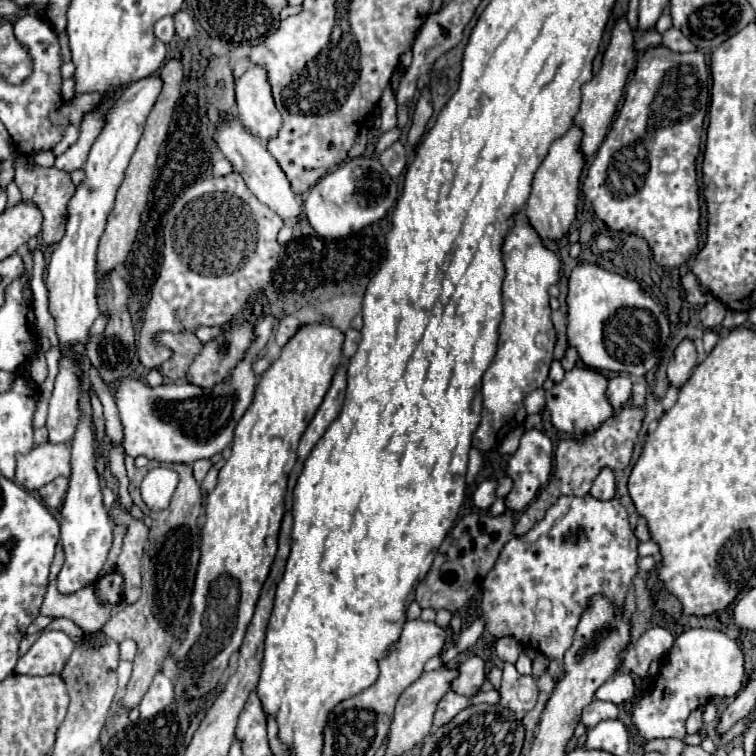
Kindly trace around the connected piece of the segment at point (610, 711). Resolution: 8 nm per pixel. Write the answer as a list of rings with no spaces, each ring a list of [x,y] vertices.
[[[592,700],[584,712],[582,712],[582,724],[586,728],[594,728],[598,722],[608,720],[608,718],[618,718],[618,706],[612,702],[602,702],[602,700]]]

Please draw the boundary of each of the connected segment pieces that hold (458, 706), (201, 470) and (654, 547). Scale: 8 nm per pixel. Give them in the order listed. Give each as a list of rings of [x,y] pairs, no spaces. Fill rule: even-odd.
[[[448,692],[438,704],[438,710],[434,714],[434,726],[440,728],[440,726],[448,724],[448,720],[452,720],[464,708],[468,708],[468,698],[460,696],[456,692]]]
[[[198,460],[198,462],[194,462],[194,464],[192,464],[194,478],[196,478],[196,482],[198,482],[198,484],[202,484],[202,480],[204,480],[204,476],[206,476],[206,472],[210,470],[210,466],[212,466],[212,462],[210,462],[210,460]]]
[[[652,540],[640,542],[640,544],[638,544],[638,554],[640,554],[640,556],[652,556],[652,558],[660,560],[660,548],[658,548],[658,544],[654,544]]]

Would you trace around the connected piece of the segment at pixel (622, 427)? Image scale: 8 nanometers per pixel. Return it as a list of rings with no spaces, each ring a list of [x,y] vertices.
[[[628,404],[628,406],[620,408],[614,416],[610,416],[594,434],[588,434],[588,436],[582,436],[582,438],[564,438],[564,440],[560,440],[560,444],[556,448],[556,454],[554,454],[556,468],[554,468],[554,474],[552,474],[550,482],[548,482],[546,488],[540,490],[540,494],[534,498],[534,502],[528,504],[528,508],[520,514],[514,532],[518,536],[526,534],[538,520],[544,518],[544,512],[560,496],[564,496],[564,494],[568,494],[568,496],[586,496],[592,482],[594,482],[594,478],[600,474],[602,468],[612,468],[614,472],[624,470],[630,464],[632,448],[634,448],[634,442],[638,438],[642,418],[644,418],[644,410],[642,408],[632,408]]]

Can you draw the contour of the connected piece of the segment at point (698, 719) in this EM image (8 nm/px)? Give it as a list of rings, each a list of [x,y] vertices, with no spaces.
[[[694,710],[686,720],[686,730],[688,734],[696,734],[700,728],[702,728],[702,710]]]

